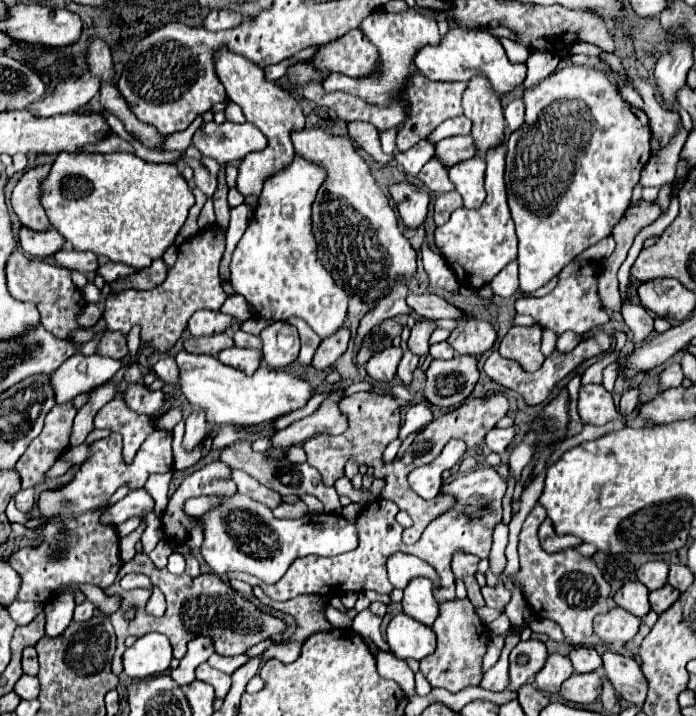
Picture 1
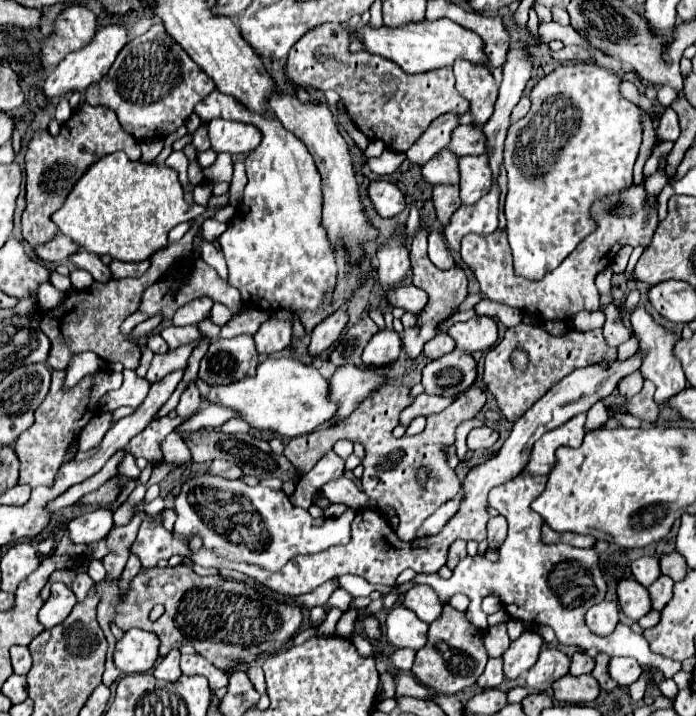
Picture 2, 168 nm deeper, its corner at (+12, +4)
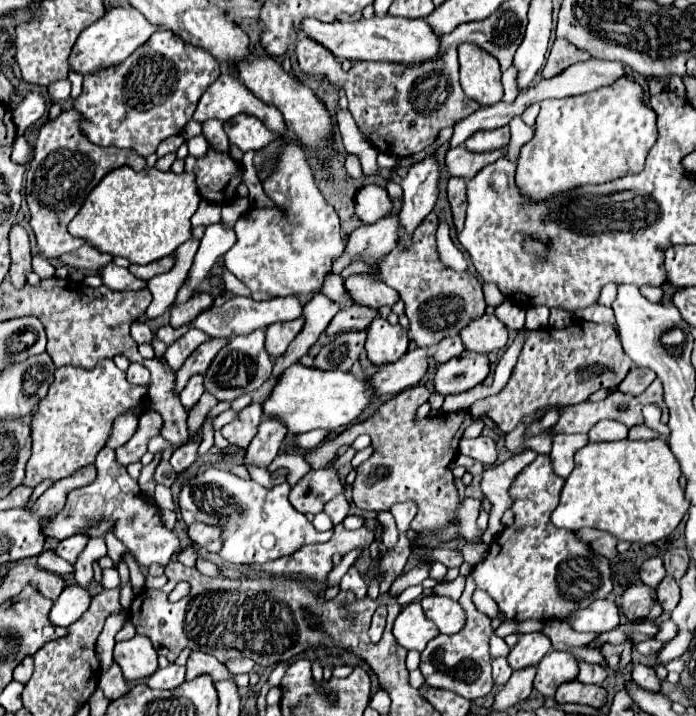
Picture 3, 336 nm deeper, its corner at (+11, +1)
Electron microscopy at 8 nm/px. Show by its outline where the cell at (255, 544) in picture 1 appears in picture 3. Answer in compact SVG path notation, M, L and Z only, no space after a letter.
M207 468L183 484L179 492L179 508L185 524L205 522L223 528L221 558L229 564L265 564L281 556L293 554L297 548L327 542L329 532L317 532L315 526L297 512L289 502L291 486L287 482L265 488L253 480L243 480L221 468Z

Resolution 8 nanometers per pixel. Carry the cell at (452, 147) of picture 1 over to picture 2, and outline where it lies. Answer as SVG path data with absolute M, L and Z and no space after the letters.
M458 125L452 131L448 151L460 155L482 155L486 151L486 137L480 127Z

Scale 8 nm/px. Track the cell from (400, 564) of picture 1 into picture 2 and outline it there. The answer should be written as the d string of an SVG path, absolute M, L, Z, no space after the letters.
M518 475L516 479L504 483L504 485L498 485L496 489L492 489L492 493L488 495L488 503L498 509L500 515L504 515L506 521L508 521L508 537L506 541L499 547L499 557L496 563L490 563L486 559L480 559L478 555L476 557L466 557L452 573L450 579L442 579L438 573L422 573L422 575L416 575L412 579L412 583L426 583L430 585L436 595L440 597L442 603L448 603L452 595L456 593L464 593L468 599L470 599L470 607L468 607L468 619L472 621L472 625L476 625L478 629L487 629L487 615L481 609L482 597L486 597L490 591L496 593L504 605L504 609L508 611L510 617L514 619L520 619L524 623L530 623L530 625L548 625L554 629L556 633L556 639L560 645L568 645L568 647L580 647L584 651L602 651L602 653L608 653L610 657L632 657L636 659L642 667L650 665L650 667L656 667L664 673L666 679L672 679L678 671L680 671L680 661L672 661L672 659L666 659L666 657L660 657L656 653L650 651L648 643L644 641L642 635L636 635L630 631L628 627L628 633L626 637L598 637L594 635L586 623L584 623L584 613L604 601L604 595L606 595L606 581L602 577L602 571L598 567L598 555L594 549L578 549L578 547L570 547L570 545L544 545L540 541L540 527L542 527L542 517L530 509L530 503L544 491L546 487L546 477L534 477L534 475Z

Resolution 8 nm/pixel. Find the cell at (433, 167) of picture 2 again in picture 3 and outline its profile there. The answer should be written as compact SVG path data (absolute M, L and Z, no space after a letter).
M457 146L447 152L447 168L451 176L461 176L465 180L471 180L481 168L485 168L487 164L493 164L503 156L505 156L503 148L485 152L485 154L475 154L475 152L467 152L467 148L463 146Z

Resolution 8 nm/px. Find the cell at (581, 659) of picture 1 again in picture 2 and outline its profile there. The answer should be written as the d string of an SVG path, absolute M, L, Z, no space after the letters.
M576 651L572 655L572 665L570 665L570 673L572 675L584 675L584 673L592 673L594 669L594 659L584 653L584 651Z

